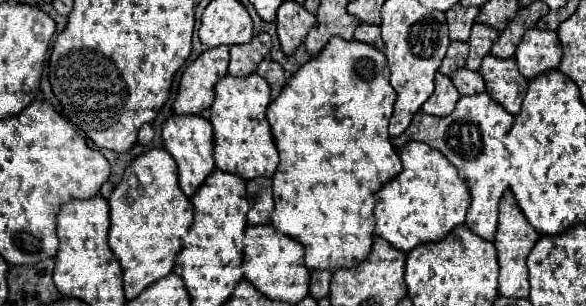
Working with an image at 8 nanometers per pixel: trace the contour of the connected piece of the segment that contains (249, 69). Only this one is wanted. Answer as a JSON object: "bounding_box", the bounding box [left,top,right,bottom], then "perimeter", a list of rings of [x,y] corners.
{"bounding_box":[228,32,272,76],"perimeter":[[[266,32],[252,38],[248,44],[238,44],[230,48],[230,64],[228,74],[230,76],[250,76],[256,72],[256,66],[270,56],[272,40]]]}

